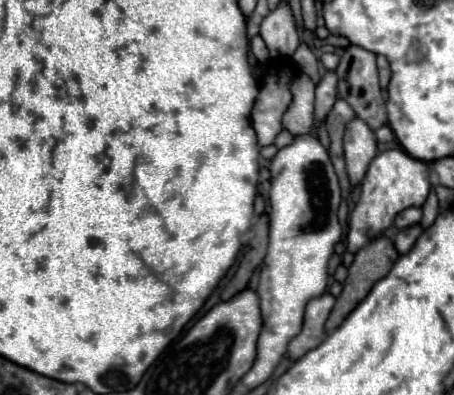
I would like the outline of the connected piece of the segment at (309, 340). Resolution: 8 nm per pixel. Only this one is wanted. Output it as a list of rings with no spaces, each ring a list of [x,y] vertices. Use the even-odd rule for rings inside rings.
[[[330,293],[320,295],[318,299],[312,299],[306,305],[304,313],[304,327],[302,331],[288,343],[288,355],[290,359],[300,359],[306,351],[318,347],[324,341],[324,323],[334,307],[334,297]]]

